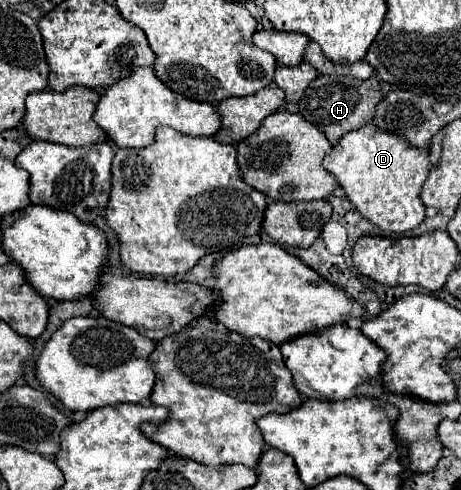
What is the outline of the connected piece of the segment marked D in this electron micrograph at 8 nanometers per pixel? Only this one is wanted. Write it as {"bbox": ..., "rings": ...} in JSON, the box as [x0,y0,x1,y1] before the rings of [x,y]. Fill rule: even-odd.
{"bbox":[323,124,433,234],"rings":[[[373,124],[347,132],[333,152],[323,160],[323,166],[345,188],[347,198],[359,214],[389,234],[403,234],[417,228],[425,220],[425,206],[419,198],[421,186],[433,168],[429,152],[411,146],[393,132],[385,132]]]}

